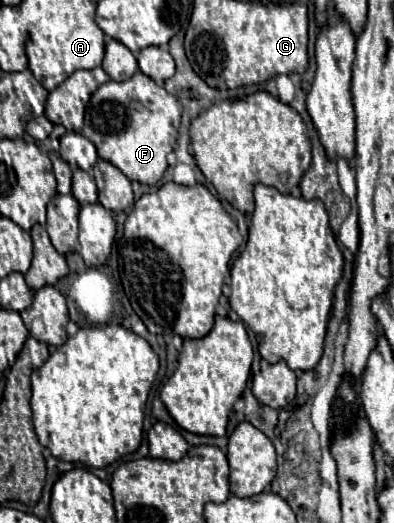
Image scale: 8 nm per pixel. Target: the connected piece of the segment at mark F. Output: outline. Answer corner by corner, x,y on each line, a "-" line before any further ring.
137,72
125,82
109,80
95,90
85,110
81,134
95,144
99,158
115,164
129,180
155,186
167,170
167,156
177,144
181,112
183,108
173,94

